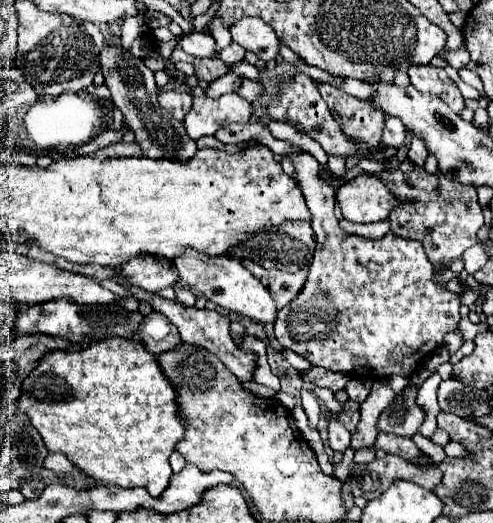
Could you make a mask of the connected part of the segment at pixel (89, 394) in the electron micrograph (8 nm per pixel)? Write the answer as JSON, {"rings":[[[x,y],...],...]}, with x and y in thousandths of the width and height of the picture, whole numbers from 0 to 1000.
{"rings":[[[219,646],[183,654],[174,665],[150,673],[114,669],[93,677],[45,730],[37,784],[57,792],[101,864],[134,868],[178,914],[247,933],[288,929],[312,952],[341,933],[349,910],[341,876],[377,826],[377,811],[365,799],[365,772],[357,769],[357,742],[325,707],[320,681],[300,673],[288,654],[256,646]]]}

